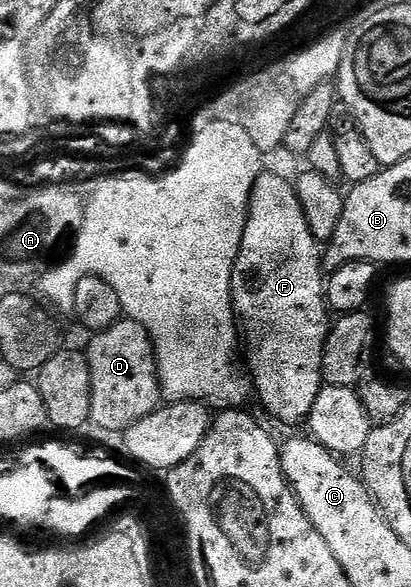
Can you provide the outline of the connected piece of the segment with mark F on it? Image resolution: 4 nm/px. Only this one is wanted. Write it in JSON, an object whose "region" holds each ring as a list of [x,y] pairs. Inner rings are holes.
{"region":[[[261,173],[251,192],[247,228],[233,269],[233,309],[237,311],[240,329],[244,337],[245,334],[249,337],[249,346],[253,349],[251,382],[256,397],[258,394],[262,404],[281,422],[304,423],[323,385],[325,342],[329,339],[331,325],[331,311],[325,300],[326,281],[323,250],[315,236],[311,236],[296,185],[277,174]]]}

